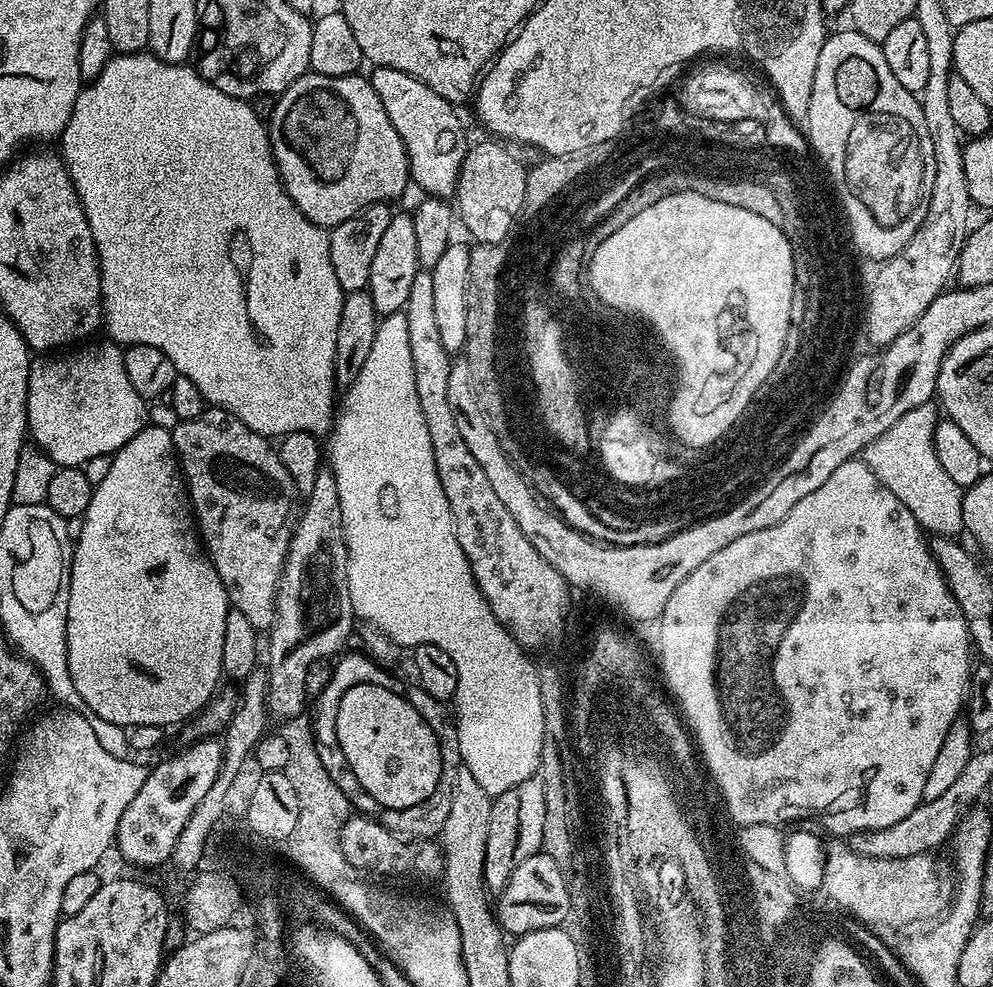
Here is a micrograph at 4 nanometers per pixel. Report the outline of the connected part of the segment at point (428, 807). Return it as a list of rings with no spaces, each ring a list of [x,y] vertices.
[[[417,684],[410,686],[404,695],[418,714],[422,715],[422,720],[434,732],[434,736],[438,738],[439,754],[442,756],[442,773],[439,775],[438,785],[434,788],[433,794],[430,794],[430,798],[426,798],[425,801],[418,802],[412,807],[393,808],[385,811],[385,817],[383,816],[381,819],[383,828],[403,844],[423,843],[439,837],[451,809],[454,782],[458,777],[459,770],[463,767],[457,728],[451,715],[448,716],[445,710],[447,708],[445,703],[431,697]]]

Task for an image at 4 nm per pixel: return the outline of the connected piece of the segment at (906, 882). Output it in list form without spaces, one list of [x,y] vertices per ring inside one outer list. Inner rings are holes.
[[[847,843],[832,844],[829,848],[827,845],[823,849],[821,889],[830,894],[840,892],[842,900],[852,900],[854,906],[850,904],[843,911],[856,908],[862,914],[861,924],[877,929],[908,928],[923,920],[935,922],[948,911],[954,895],[954,876],[947,867],[936,864],[935,855],[923,852],[910,858],[874,858],[858,854],[854,858],[855,852]],[[852,858],[856,860],[854,864]],[[852,870],[856,872],[854,878]]]

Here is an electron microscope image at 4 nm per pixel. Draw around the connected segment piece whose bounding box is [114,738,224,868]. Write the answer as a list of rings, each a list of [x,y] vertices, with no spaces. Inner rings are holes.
[[[205,738],[189,745],[185,752],[162,761],[156,769],[153,767],[138,794],[134,794],[134,802],[126,806],[114,841],[115,851],[120,851],[126,863],[145,864],[148,868],[167,865],[172,858],[174,842],[178,842],[178,834],[182,834],[186,822],[190,822],[190,814],[194,814],[194,806],[202,802],[214,778],[218,778],[224,757],[221,741]]]

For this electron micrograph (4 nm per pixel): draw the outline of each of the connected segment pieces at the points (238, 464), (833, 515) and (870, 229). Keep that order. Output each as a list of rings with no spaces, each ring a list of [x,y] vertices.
[[[205,407],[198,418],[181,420],[171,429],[172,446],[186,481],[190,507],[198,525],[202,547],[208,553],[231,607],[237,608],[257,630],[271,629],[276,621],[276,587],[284,569],[288,543],[294,527],[292,503],[298,493],[273,441],[250,430],[234,414],[221,408]]]
[[[860,458],[850,459],[842,466],[838,466],[838,470],[834,470],[834,474],[830,474],[830,478],[826,478],[826,482],[822,482],[822,486],[818,486],[818,490],[814,490],[814,494],[806,494],[806,498],[802,498],[802,502],[798,502],[798,506],[794,506],[794,510],[790,510],[790,514],[786,514],[786,518],[782,518],[782,522],[778,522],[766,530],[746,534],[742,538],[730,542],[730,546],[718,550],[718,554],[706,558],[706,562],[702,562],[702,566],[698,566],[698,570],[694,570],[686,577],[678,586],[678,590],[674,590],[674,594],[670,594],[670,602],[666,602],[664,613],[661,614],[658,621],[658,627],[660,627],[660,668],[664,671],[665,682],[668,683],[667,691],[670,693],[671,699],[678,705],[679,711],[694,737],[695,747],[702,757],[702,764],[707,775],[709,777],[712,775],[716,779],[717,786],[720,787],[719,799],[727,808],[729,817],[736,824],[738,822],[737,825],[740,826],[750,824],[785,826],[784,824],[790,823],[791,820],[804,820],[807,816],[820,816],[823,812],[829,812],[830,815],[844,820],[844,828],[848,834],[873,832],[894,826],[894,822],[902,822],[902,818],[906,818],[910,814],[910,810],[917,808],[924,800],[926,778],[930,778],[930,766],[934,766],[934,758],[938,758],[938,750],[942,750],[946,730],[950,730],[950,726],[961,715],[966,704],[968,685],[972,682],[974,660],[968,657],[968,648],[970,652],[968,623],[954,594],[948,588],[948,583],[938,562],[932,557],[929,541],[926,539],[920,523],[914,518],[914,514],[910,514],[910,510],[906,510],[906,506],[902,506],[902,502],[898,502],[898,498],[894,498],[894,494],[890,494],[890,490],[886,490],[886,486],[882,486],[882,482],[878,482],[878,478],[870,470],[870,466]]]
[[[847,30],[848,32],[836,32],[825,39],[822,46],[822,54],[818,58],[818,70],[814,70],[814,90],[810,94],[810,110],[806,121],[806,137],[811,151],[821,156],[826,161],[826,167],[832,168],[832,177],[835,184],[840,184],[842,194],[842,206],[848,208],[850,217],[850,230],[854,232],[858,247],[863,248],[862,254],[871,256],[888,256],[889,250],[899,252],[914,238],[914,230],[922,226],[922,218],[926,218],[926,210],[930,210],[930,198],[934,194],[934,146],[930,142],[930,133],[926,131],[926,118],[922,118],[919,99],[898,78],[894,78],[894,70],[884,57],[884,49],[877,41],[866,38],[861,32]]]

